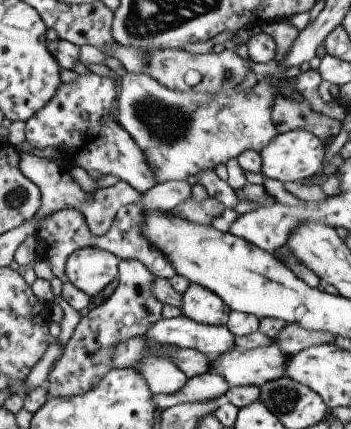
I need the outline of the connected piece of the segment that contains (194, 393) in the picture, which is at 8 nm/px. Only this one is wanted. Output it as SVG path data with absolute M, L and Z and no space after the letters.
M206 372L187 378L182 388L171 394L152 394L155 409L165 410L176 404L192 402L218 402L229 388L227 381L214 372Z

